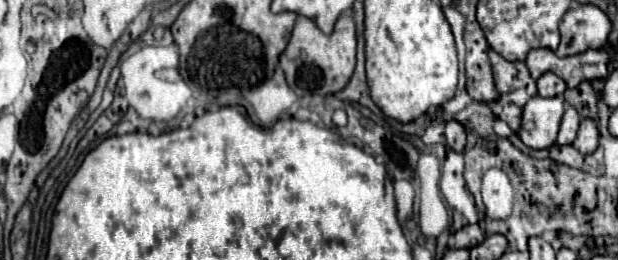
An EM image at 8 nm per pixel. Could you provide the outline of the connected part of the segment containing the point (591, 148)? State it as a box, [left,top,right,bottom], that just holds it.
[573,118,599,154]

